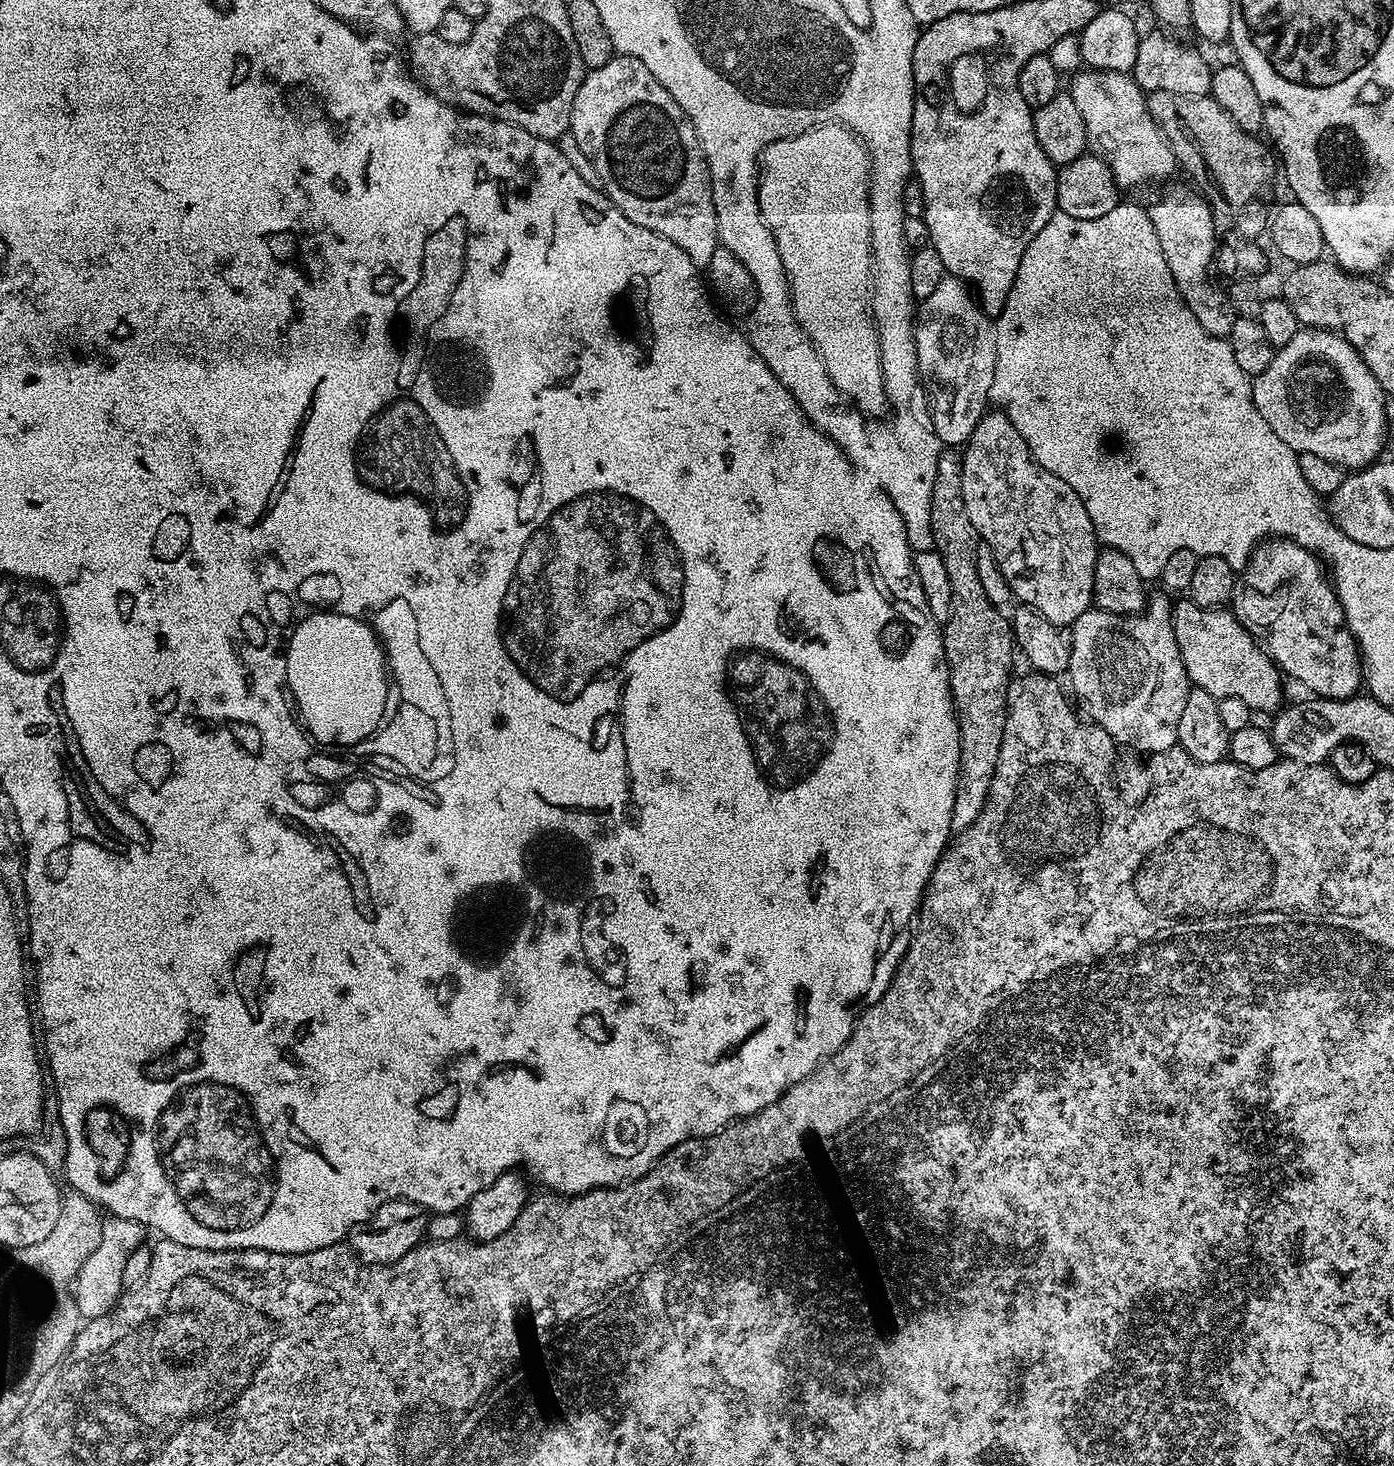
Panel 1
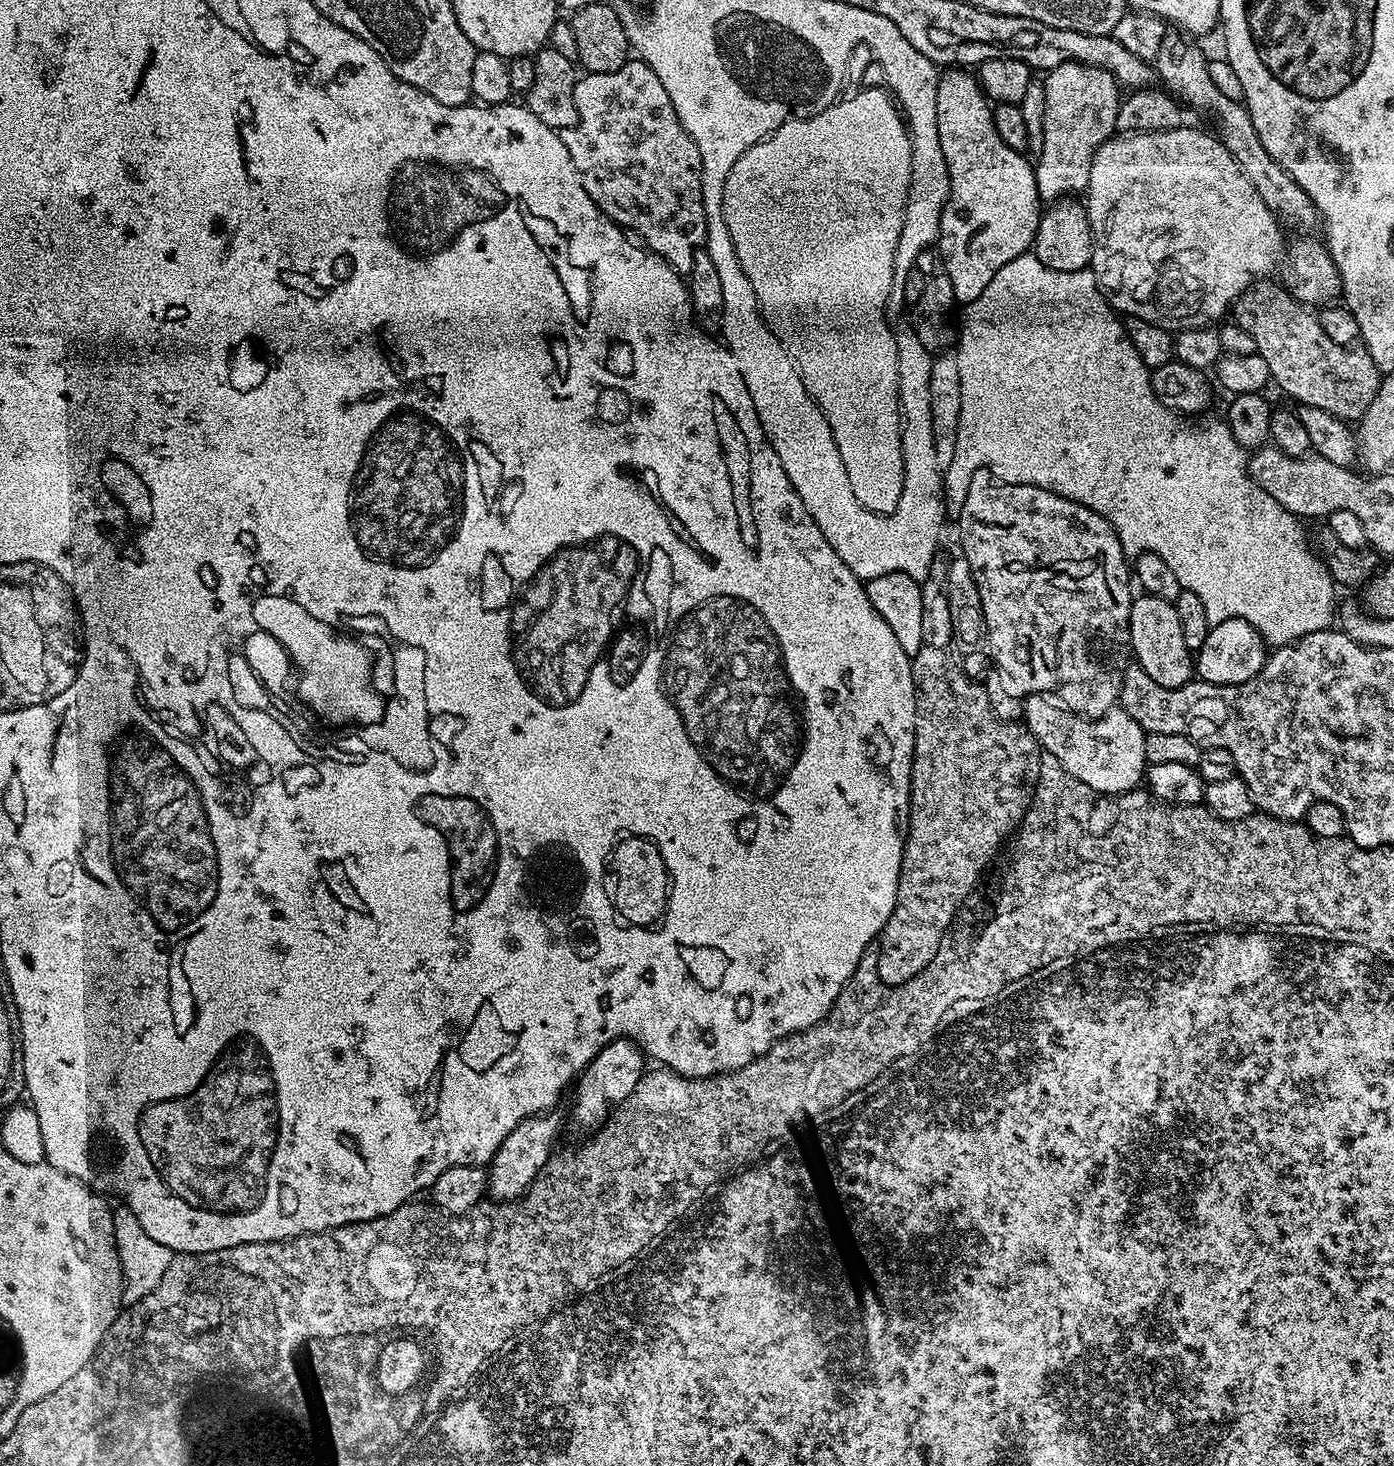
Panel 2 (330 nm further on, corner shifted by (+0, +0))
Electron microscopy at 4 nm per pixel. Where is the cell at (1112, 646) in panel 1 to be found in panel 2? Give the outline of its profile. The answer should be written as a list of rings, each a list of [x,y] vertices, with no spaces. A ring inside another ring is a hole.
[[[1029,692],[1022,700],[1022,723],[1047,755],[1058,758],[1074,778],[1106,796],[1133,791],[1146,776],[1146,735],[1142,726],[1117,706],[1095,718],[1068,711],[1055,695]]]

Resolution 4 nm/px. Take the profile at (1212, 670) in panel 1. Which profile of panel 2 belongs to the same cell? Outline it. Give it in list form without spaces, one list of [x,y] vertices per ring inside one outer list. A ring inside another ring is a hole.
[[[1140,594],[1133,599],[1128,623],[1128,642],[1135,663],[1140,665],[1158,686],[1181,688],[1194,676],[1194,654],[1182,638],[1182,622],[1178,622],[1176,605],[1171,600]]]

